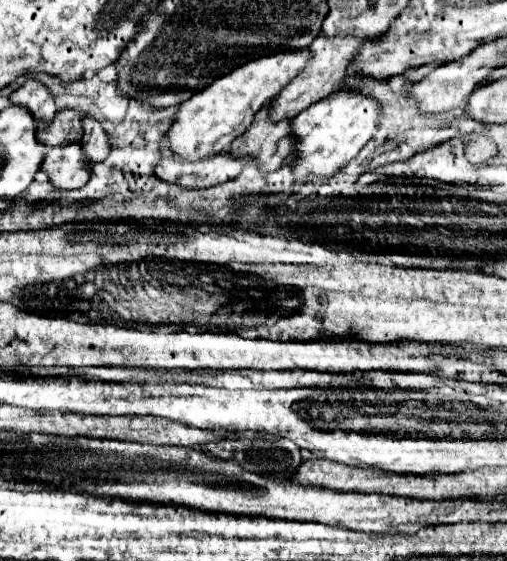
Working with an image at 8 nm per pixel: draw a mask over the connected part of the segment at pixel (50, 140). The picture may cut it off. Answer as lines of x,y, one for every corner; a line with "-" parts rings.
74,109
58,111
52,121
38,123
38,137
46,145
66,145
72,141
80,141
82,133
84,131
80,115

